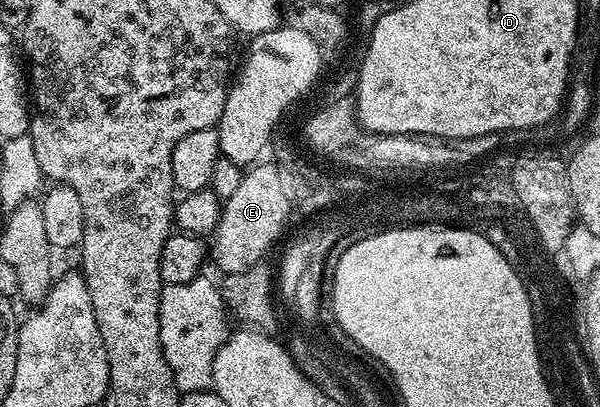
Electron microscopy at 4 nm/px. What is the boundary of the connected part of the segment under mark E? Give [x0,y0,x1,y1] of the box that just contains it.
[209,166,287,275]

